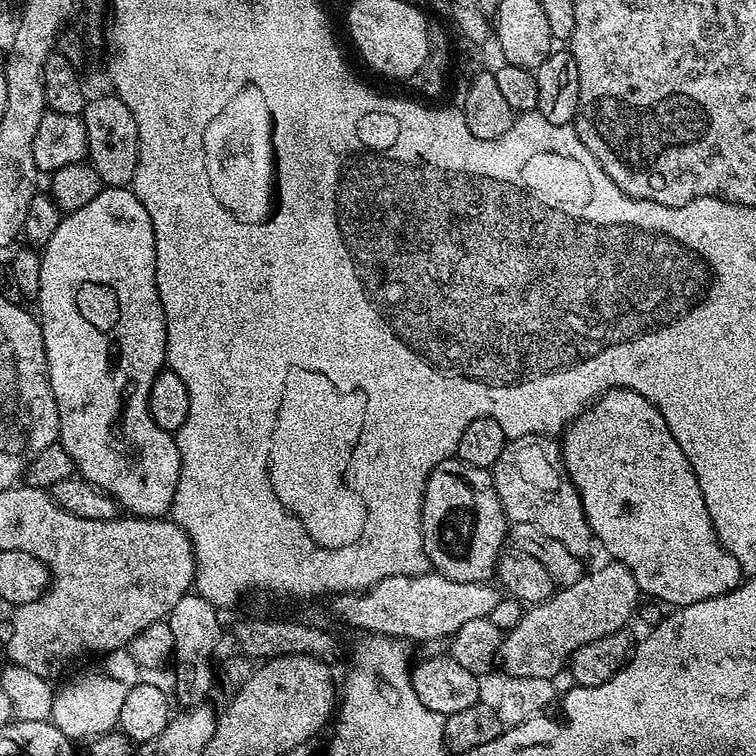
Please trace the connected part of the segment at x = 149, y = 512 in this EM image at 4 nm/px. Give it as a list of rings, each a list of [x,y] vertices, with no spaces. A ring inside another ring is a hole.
[[[101,187],[98,198],[86,202],[82,210],[67,213],[61,219],[58,230],[54,230],[54,238],[43,245],[42,255],[42,286],[38,303],[40,312],[38,319],[42,330],[42,342],[48,359],[48,381],[50,390],[54,394],[54,402],[58,406],[58,426],[60,435],[58,443],[70,454],[72,467],[83,479],[103,492],[109,492],[125,513],[141,518],[164,518],[172,511],[174,494],[180,477],[180,451],[176,445],[176,437],[171,432],[162,430],[150,418],[150,386],[154,386],[154,378],[162,371],[166,364],[168,351],[166,350],[166,318],[160,305],[160,295],[156,285],[156,243],[154,242],[154,226],[150,222],[150,214],[146,214],[146,206],[138,202],[131,187],[110,188]]]

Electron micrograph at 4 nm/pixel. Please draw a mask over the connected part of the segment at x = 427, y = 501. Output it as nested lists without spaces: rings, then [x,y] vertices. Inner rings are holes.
[[[458,458],[443,460],[426,482],[420,521],[424,553],[439,576],[475,584],[493,579],[496,560],[510,532],[510,521],[502,510],[489,469],[475,468]]]

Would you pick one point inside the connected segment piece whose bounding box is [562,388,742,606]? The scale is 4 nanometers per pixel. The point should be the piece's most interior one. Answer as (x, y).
(641, 498)

